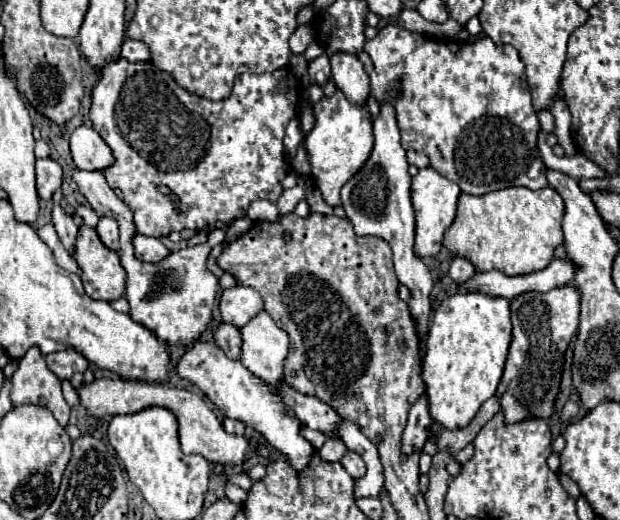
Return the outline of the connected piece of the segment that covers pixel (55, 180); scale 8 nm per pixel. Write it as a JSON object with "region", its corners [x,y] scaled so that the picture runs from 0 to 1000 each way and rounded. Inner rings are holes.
{"region":[[[82,302],[60,306],[60,371],[66,383],[82,383],[89,363],[98,360],[98,321]]]}

